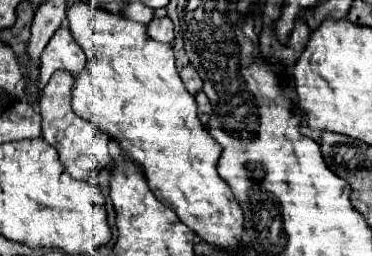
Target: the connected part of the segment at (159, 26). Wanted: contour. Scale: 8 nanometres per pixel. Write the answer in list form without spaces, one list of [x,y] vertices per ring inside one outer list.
[[[163,17],[163,19],[153,19],[149,25],[147,25],[147,31],[149,35],[153,35],[155,41],[173,41],[173,23],[169,17]]]

